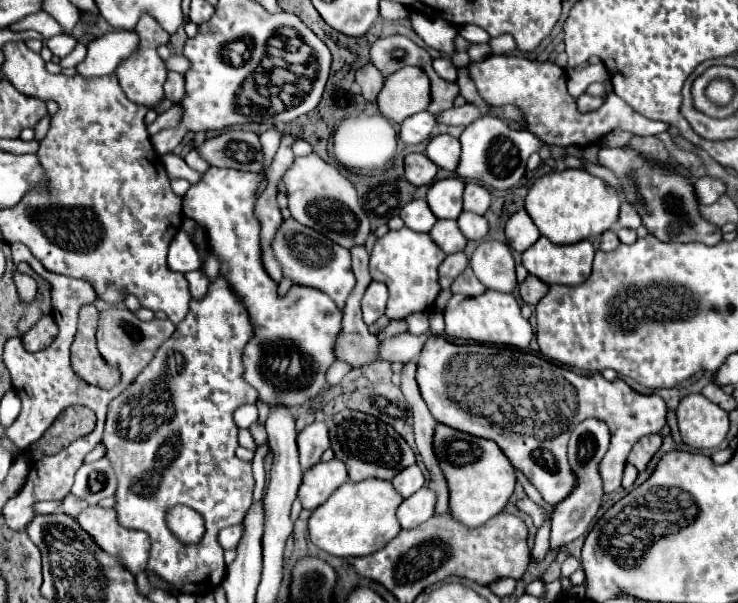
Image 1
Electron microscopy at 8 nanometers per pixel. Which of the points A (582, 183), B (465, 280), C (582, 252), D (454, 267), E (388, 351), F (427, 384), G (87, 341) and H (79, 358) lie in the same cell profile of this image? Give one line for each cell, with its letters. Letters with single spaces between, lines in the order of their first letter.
A
B
C
D
E
F
G H

